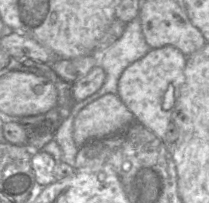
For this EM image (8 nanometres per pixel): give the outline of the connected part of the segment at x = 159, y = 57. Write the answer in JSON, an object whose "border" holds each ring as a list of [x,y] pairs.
{"border":[[[172,45],[151,48],[143,58],[126,68],[118,83],[117,95],[133,112],[136,121],[152,131],[164,143],[181,87],[185,82],[186,62],[187,56]]]}

